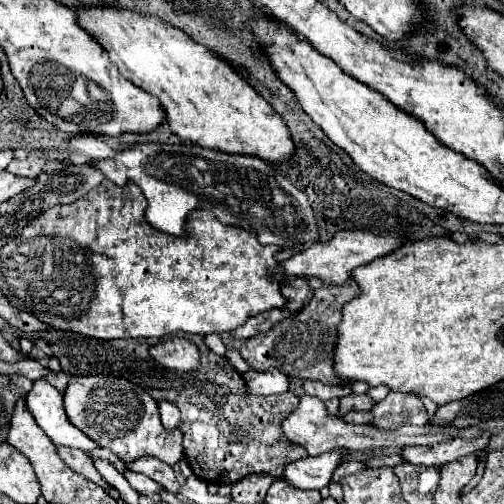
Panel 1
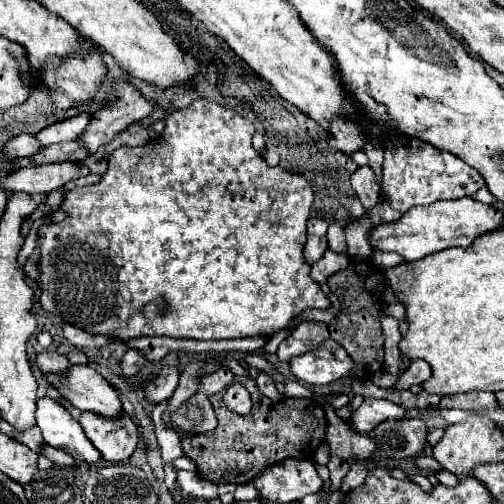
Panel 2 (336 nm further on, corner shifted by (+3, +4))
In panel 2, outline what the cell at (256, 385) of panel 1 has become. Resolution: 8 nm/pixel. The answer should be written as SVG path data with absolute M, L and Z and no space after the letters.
M323 342L323 354L321 352L307 352L297 358L291 358L289 362L291 374L299 382L307 384L329 384L339 378L349 376L351 358L347 358L347 352L337 342Z

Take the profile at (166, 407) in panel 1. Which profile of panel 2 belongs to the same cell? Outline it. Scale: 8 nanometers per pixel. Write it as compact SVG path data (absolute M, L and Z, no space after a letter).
M169 354L169 356L163 358L163 372L159 374L159 378L143 388L145 400L147 400L149 404L153 404L153 406L165 402L165 400L171 398L171 394L175 392L177 382L179 382L177 354Z

